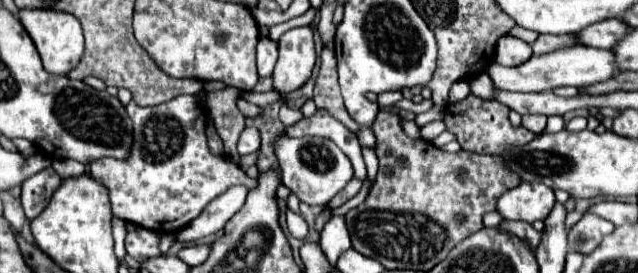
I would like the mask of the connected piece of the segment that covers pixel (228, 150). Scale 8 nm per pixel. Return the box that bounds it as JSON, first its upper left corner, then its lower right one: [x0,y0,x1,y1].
[205,86,245,164]

